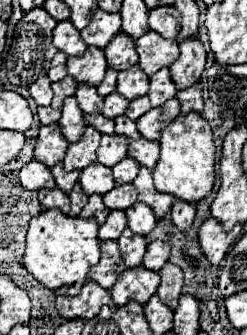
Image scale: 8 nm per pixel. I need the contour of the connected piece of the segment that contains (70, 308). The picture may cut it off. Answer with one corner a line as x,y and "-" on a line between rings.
88,281
76,297
70,297
66,291
68,287
56,291
56,309
64,319
92,319
98,315
100,307
116,307
110,291
100,287
96,281

